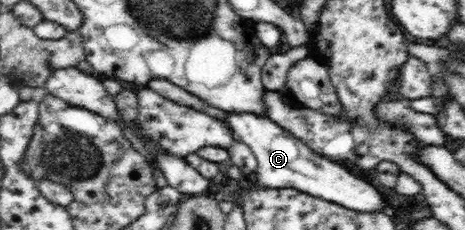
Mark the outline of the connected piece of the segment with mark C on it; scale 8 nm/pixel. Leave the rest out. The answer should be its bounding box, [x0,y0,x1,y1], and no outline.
[223,113,388,213]

